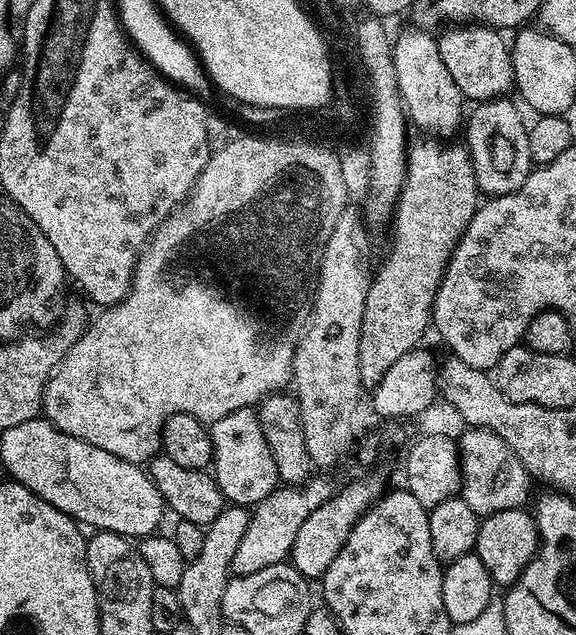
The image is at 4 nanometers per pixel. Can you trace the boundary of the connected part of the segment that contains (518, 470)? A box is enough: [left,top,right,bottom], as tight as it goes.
[458,427,534,518]

